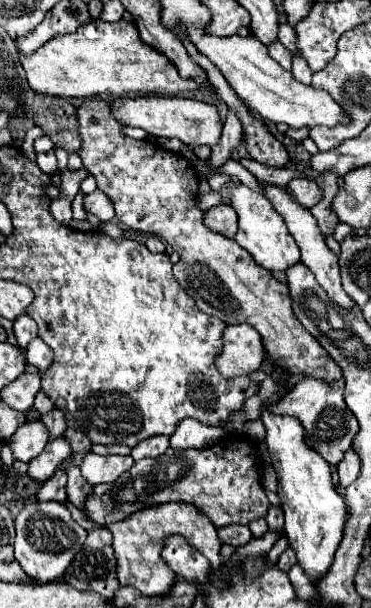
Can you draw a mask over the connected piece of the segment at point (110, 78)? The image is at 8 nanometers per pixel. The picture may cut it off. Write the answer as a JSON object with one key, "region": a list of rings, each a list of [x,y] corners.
{"region":[[[95,19],[71,35],[57,35],[35,55],[21,57],[29,87],[37,93],[59,97],[127,97],[127,95],[177,95],[179,91],[213,89],[209,81],[195,83],[179,75],[167,55],[147,45],[135,21]]]}

